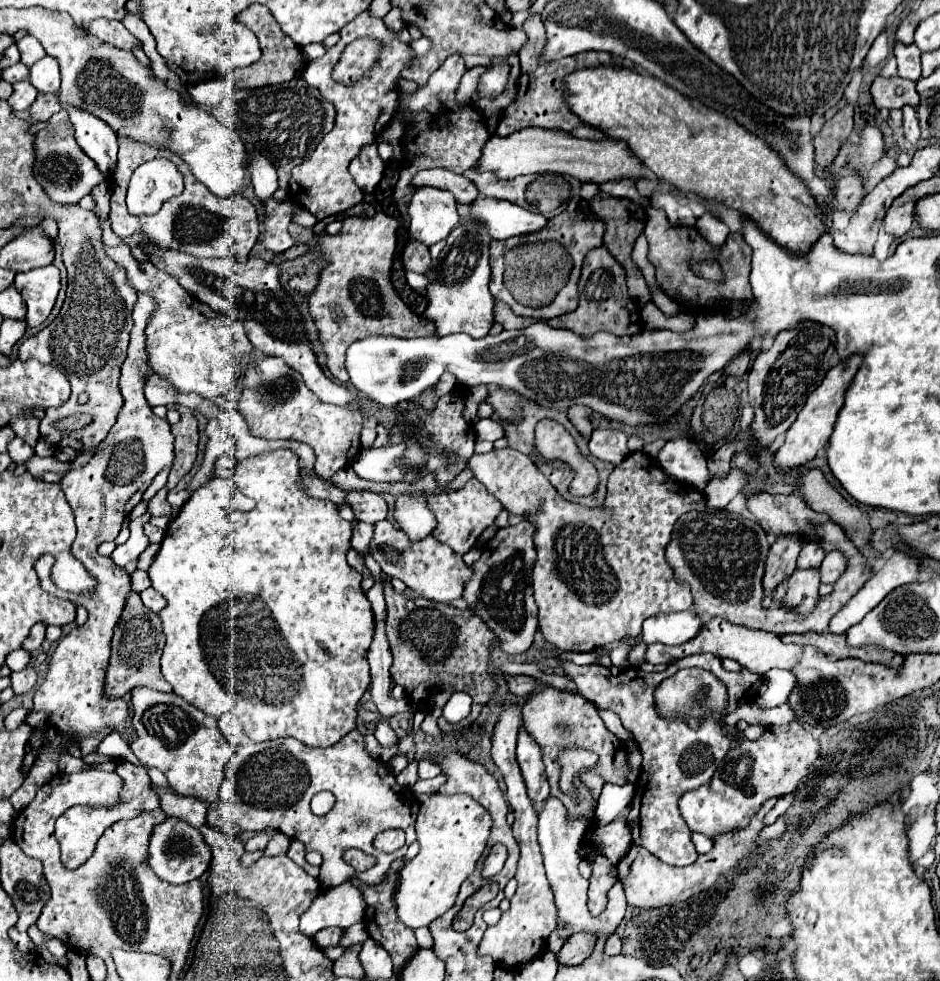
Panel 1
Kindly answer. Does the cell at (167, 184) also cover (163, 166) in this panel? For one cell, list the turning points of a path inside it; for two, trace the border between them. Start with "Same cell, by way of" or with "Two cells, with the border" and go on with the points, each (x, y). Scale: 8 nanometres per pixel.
Same cell, by way of (161, 177)

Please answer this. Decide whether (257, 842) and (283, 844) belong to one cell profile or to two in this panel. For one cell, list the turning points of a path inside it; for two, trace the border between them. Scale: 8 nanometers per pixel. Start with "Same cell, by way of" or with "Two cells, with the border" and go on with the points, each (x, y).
Two cells, with the border (263, 851), (265, 850), (265, 847), (267, 847), (267, 843), (271, 841), (271, 839), (277, 832)

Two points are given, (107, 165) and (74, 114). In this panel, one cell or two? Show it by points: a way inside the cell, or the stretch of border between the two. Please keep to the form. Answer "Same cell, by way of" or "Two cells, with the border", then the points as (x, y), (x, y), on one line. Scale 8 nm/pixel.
Same cell, by way of (103, 159), (101, 137)

